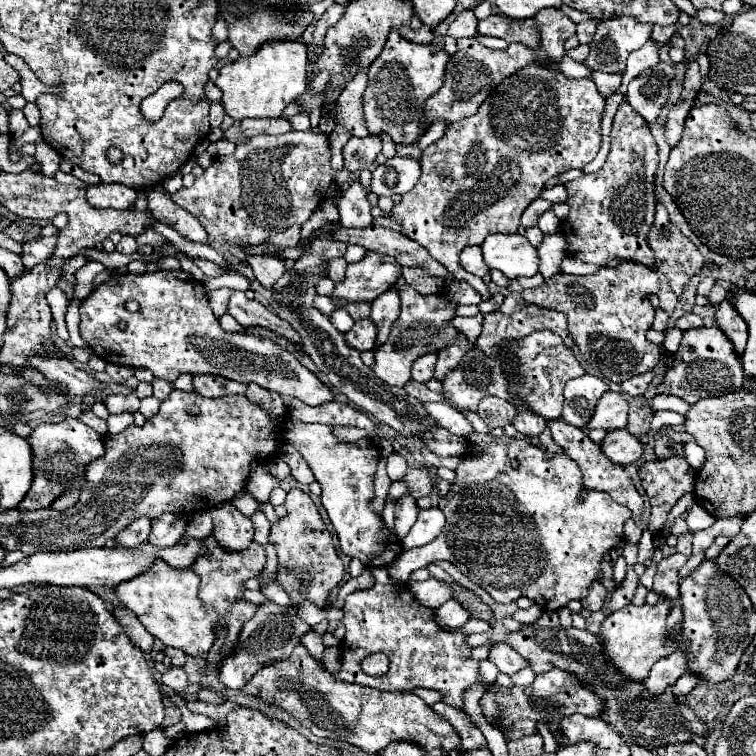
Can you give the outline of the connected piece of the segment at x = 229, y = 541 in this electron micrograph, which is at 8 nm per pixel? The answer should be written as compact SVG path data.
M231 502L211 508L213 538L225 550L245 550L253 540L251 518L243 516Z

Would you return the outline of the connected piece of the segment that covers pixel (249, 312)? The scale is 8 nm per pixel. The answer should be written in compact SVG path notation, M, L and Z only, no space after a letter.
M233 290L233 296L229 300L229 314L243 326L243 328L251 328L251 326L263 326L263 328L269 328L273 330L275 334L287 338L287 340L293 340L295 344L303 346L301 342L301 336L297 334L297 330L281 320L279 316L271 314L261 302L257 300L249 300L243 292L239 290Z

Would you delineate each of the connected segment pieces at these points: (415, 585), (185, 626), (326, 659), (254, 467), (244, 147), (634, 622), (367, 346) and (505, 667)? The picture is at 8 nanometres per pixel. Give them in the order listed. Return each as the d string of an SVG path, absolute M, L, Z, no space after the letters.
M429 578L425 582L411 582L409 588L415 594L417 602L421 602L423 606L429 606L429 608L439 608L453 594L449 584L445 584L443 580L437 580L437 578Z
M155 562L153 570L145 576L137 576L129 582L123 582L121 586L115 588L117 598L137 614L141 624L147 628L149 634L159 638L163 646L169 648L179 648L185 654L193 658L207 660L209 652L217 640L217 630L225 628L227 630L227 642L221 646L221 660L227 658L231 652L235 652L237 638L241 634L241 628L247 620L253 618L255 614L255 604L239 600L235 608L231 608L231 614L215 614L215 610L203 606L203 602L197 596L199 592L199 576L193 570L173 570L165 562Z
M327 648L325 656L323 656L323 664L327 666L327 670L331 674L335 674L341 668L341 648Z
M263 460L251 462L251 478L247 480L247 490L257 498L257 500L269 500L273 488L277 488L279 482L269 474L269 466Z
M309 128L299 134L259 134L247 138L237 144L233 154L217 156L213 164L195 178L191 188L181 188L171 198L201 222L211 240L249 246L261 244L293 224L305 224L329 188L341 188L349 178L349 170L331 168L327 134Z
M659 596L659 602L655 606L643 604L643 606L623 606L621 610L615 610L611 616L603 622L603 642L605 652L609 660L619 668L619 672L631 680L645 680L651 666L669 656L671 652L679 650L679 646L671 640L667 640L667 626L665 620L671 610L671 600L665 596Z
M365 318L365 320L355 322L353 328L349 332L345 332L345 336L347 336L347 346L351 346L359 352L365 352L365 350L373 350L377 328L369 318Z
M505 642L497 644L495 648L491 648L489 660L491 660L501 672L505 672L505 674L509 674L509 676L513 676L513 674L519 672L521 668L527 668L527 666L529 666L529 662L523 660L523 656L517 654L517 652L515 652L509 644L505 644Z

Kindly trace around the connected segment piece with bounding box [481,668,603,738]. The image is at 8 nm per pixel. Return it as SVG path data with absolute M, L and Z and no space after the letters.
M553 668L545 674L537 674L537 678L531 686L513 686L513 688L493 686L493 688L489 688L481 698L481 708L489 722L493 722L495 714L501 714L501 720L503 720L503 726L507 726L509 738L521 738L523 734L529 734L529 736L535 734L537 720L543 720L543 722L553 720L559 724L559 720L569 714L581 712L585 716L599 716L603 712L601 700L591 690L583 688L575 676L571 676L559 668Z

